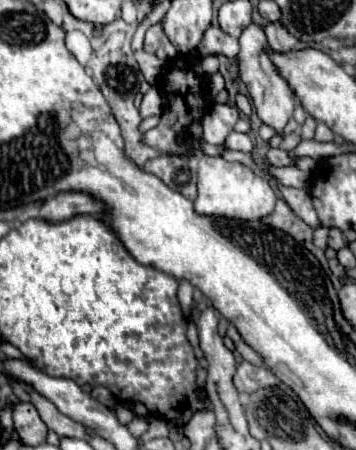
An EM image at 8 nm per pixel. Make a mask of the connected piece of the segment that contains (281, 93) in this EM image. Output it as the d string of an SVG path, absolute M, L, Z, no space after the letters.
M251 24L239 38L239 44L241 44L241 52L239 52L239 78L245 82L251 98L253 98L253 104L257 108L257 114L259 118L273 126L277 132L285 128L287 120L293 116L293 108L295 108L295 96L289 88L289 84L279 76L279 72L275 70L273 62L269 60L269 56L263 52L263 48L267 46L267 38L265 38L265 32L261 26L257 24Z

